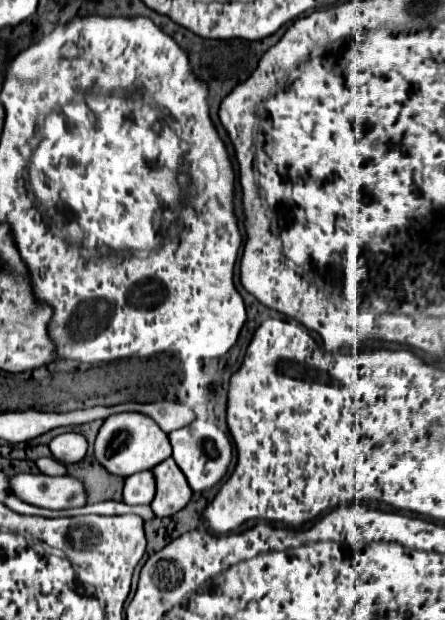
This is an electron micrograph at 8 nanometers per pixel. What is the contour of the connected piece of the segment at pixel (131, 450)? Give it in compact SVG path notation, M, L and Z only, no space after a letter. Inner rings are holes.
M122 412L104 420L94 444L94 454L98 456L98 462L102 462L106 470L110 470L110 474L126 478L142 470L152 470L154 466L170 458L172 446L168 442L168 434L162 432L150 416L140 412Z

